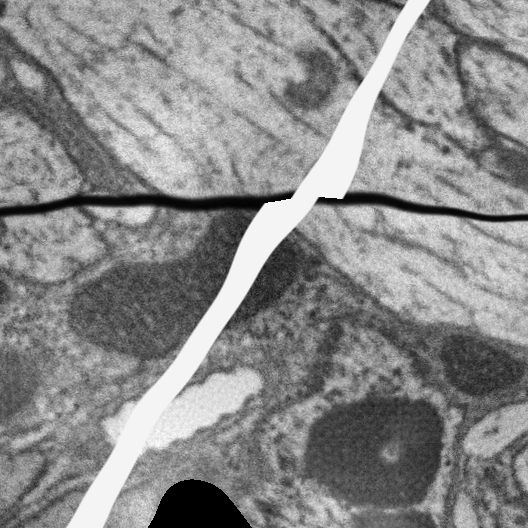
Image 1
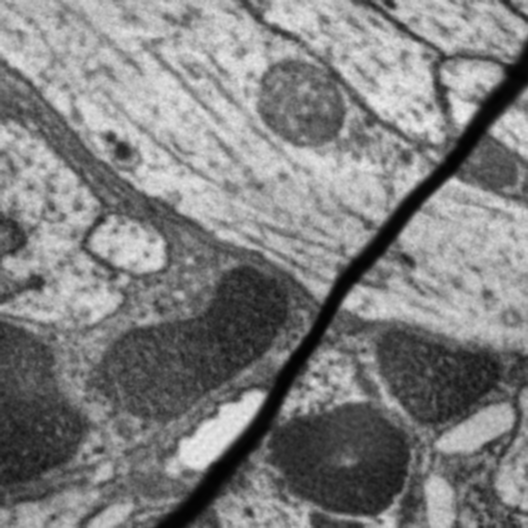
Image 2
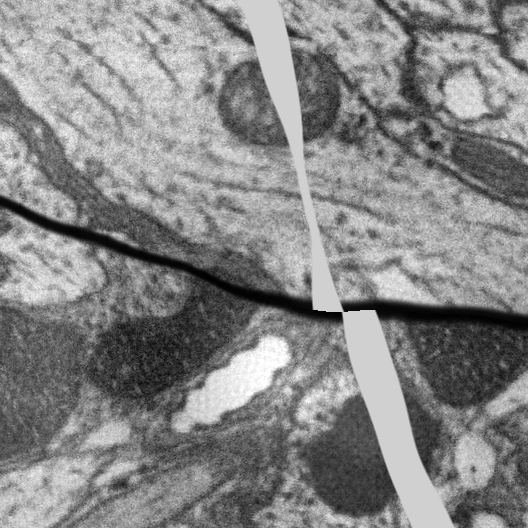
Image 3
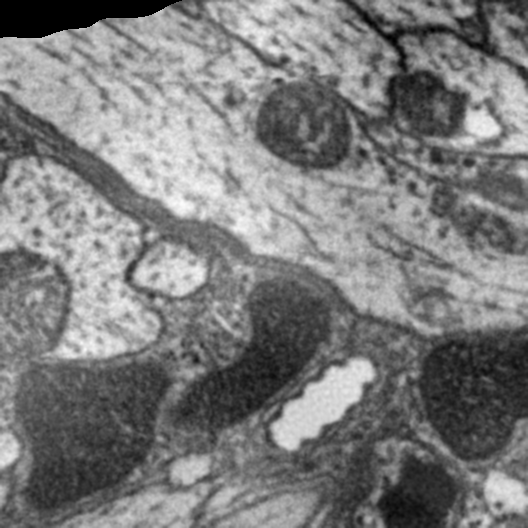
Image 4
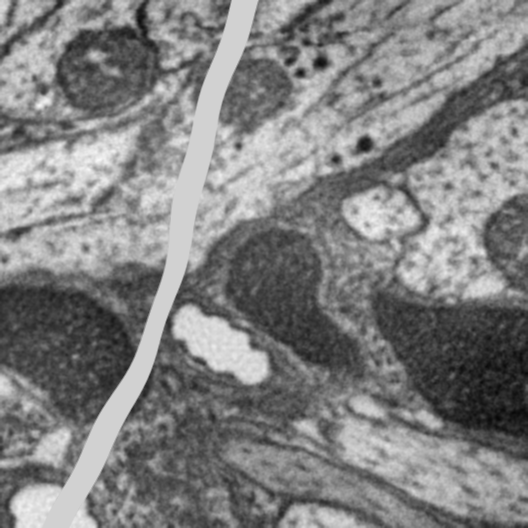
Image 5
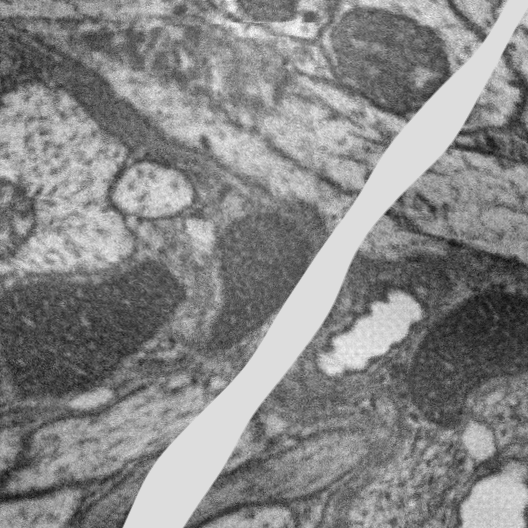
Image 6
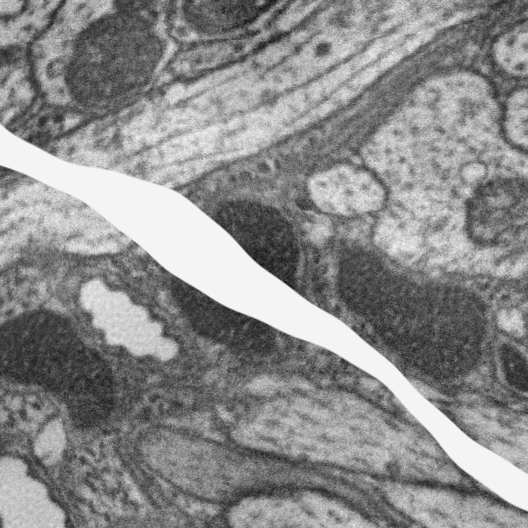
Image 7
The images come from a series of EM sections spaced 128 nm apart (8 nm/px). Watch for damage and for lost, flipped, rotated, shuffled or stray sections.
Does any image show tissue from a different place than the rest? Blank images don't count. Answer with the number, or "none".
none

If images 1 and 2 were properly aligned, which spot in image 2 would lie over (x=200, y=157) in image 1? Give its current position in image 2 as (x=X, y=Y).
(x=196, y=183)

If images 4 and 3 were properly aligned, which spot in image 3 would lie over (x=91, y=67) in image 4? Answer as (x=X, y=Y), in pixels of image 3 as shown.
(x=65, y=23)

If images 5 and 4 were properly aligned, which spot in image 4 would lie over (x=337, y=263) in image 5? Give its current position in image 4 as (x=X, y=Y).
(x=231, y=303)

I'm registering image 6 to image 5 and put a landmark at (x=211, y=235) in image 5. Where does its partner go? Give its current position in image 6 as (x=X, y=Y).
(x=317, y=227)

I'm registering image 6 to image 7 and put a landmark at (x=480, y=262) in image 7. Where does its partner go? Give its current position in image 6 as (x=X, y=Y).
(x=21, y=255)

